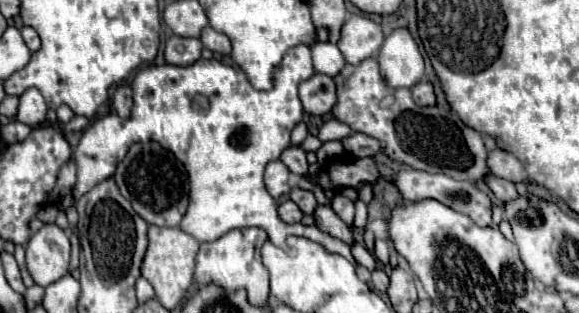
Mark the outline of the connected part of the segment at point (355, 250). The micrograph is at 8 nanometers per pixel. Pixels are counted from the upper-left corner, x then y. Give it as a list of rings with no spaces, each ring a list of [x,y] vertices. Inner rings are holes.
[[[355,243],[355,245],[351,245],[351,255],[357,259],[357,263],[359,265],[363,265],[363,267],[367,267],[369,271],[373,271],[375,267],[377,267],[377,261],[375,261],[375,257],[363,247],[363,245],[359,245],[359,243]]]

